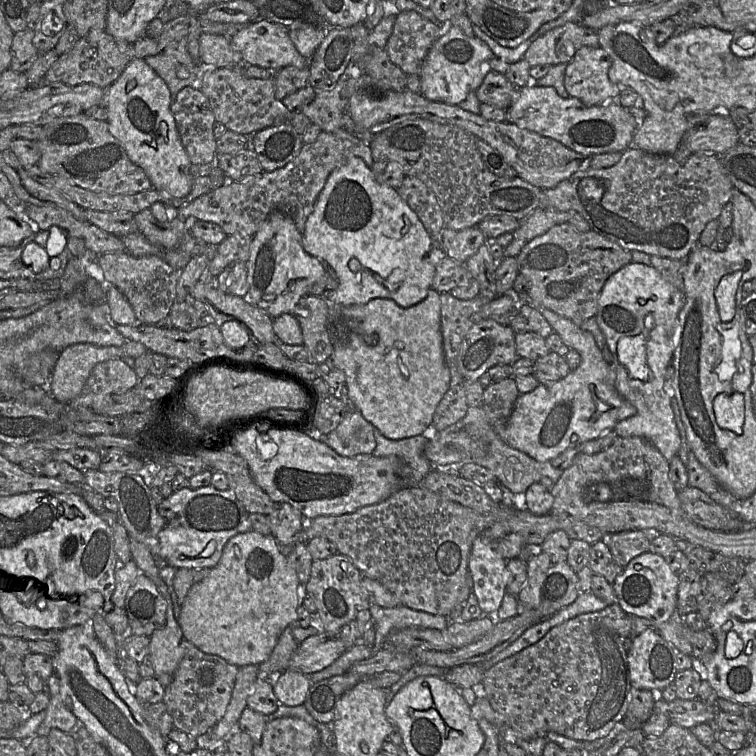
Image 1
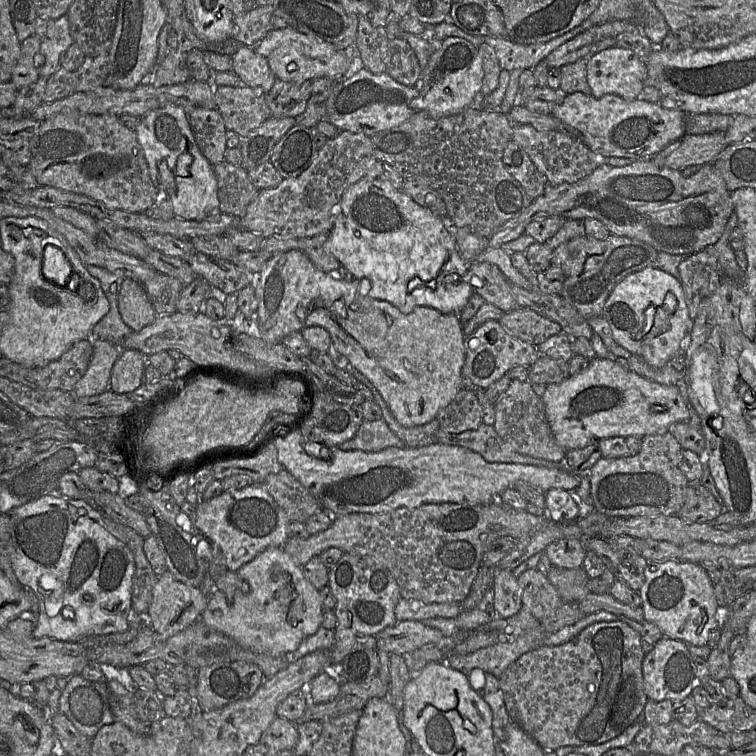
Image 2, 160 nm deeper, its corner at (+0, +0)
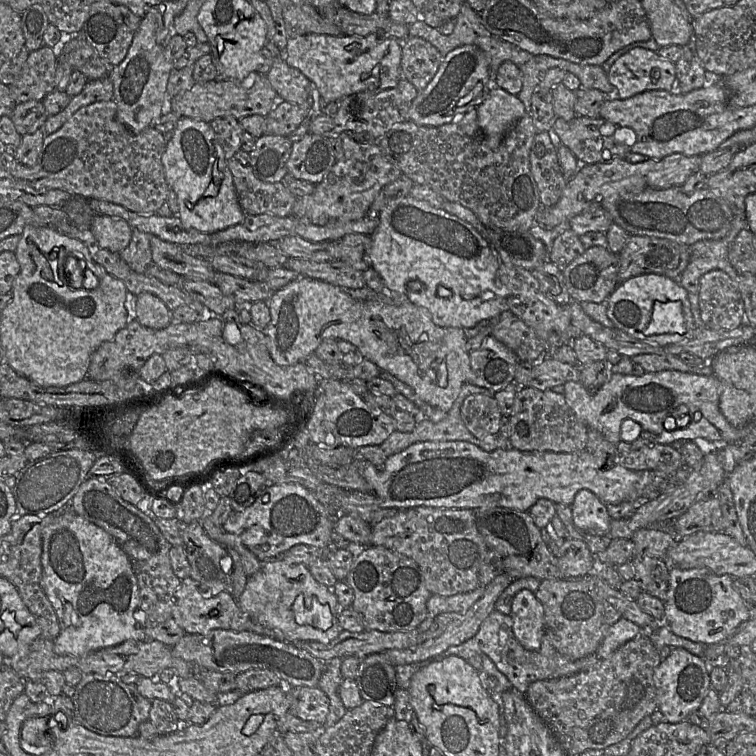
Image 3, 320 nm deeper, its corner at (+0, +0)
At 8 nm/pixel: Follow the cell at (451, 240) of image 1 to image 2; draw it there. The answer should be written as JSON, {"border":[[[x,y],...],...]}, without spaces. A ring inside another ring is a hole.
{"border":[[[647,158],[618,168],[601,165],[578,182],[547,186],[543,194],[535,199],[530,207],[518,217],[504,223],[489,237],[489,245],[501,247],[524,235],[526,227],[532,221],[559,216],[565,219],[580,219],[582,222],[587,218],[597,219],[608,228],[612,235],[642,241],[658,252],[692,255],[714,245],[719,240],[733,211],[731,192],[713,163],[702,165],[694,175],[684,177],[680,171]]]}

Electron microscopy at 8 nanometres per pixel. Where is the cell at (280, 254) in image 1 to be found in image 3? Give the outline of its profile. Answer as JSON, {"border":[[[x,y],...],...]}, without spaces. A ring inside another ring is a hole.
{"border":[[[300,277],[277,290],[269,299],[268,306],[271,320],[264,331],[269,353],[279,365],[290,366],[303,362],[326,339],[345,340],[352,343],[363,358],[406,383],[423,401],[444,412],[451,408],[463,384],[470,383],[470,360],[464,328],[438,326],[426,308],[411,302],[396,305],[359,301],[336,285]]]}

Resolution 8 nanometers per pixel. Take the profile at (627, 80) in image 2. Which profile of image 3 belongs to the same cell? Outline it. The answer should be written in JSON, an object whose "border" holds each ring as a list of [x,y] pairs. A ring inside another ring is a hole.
{"border":[[[646,48],[630,49],[606,73],[615,88],[611,96],[617,99],[626,99],[650,90],[670,91],[676,79],[675,62]]]}

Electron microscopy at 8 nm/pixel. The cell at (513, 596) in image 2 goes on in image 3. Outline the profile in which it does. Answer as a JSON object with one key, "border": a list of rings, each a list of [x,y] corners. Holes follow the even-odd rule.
{"border":[[[529,590],[519,591],[512,600],[511,613],[513,633],[520,644],[530,651],[541,647],[544,630],[544,608],[535,594]]]}

